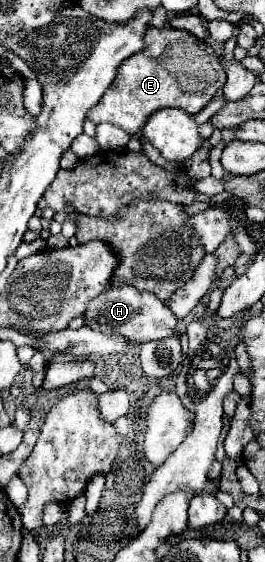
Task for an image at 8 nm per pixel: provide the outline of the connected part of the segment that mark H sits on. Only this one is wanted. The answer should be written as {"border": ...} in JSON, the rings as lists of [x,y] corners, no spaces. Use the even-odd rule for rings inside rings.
{"border":[[[122,286],[122,288],[112,288],[104,290],[98,298],[94,298],[88,304],[88,310],[84,314],[88,320],[88,326],[106,334],[122,334],[132,342],[150,342],[150,340],[164,340],[170,336],[178,336],[176,332],[176,322],[178,318],[166,310],[166,306],[150,292],[140,292],[132,286]]]}

